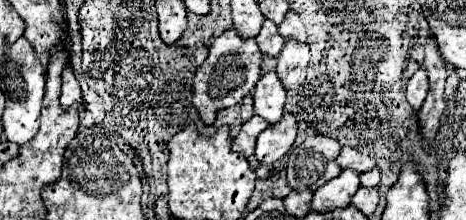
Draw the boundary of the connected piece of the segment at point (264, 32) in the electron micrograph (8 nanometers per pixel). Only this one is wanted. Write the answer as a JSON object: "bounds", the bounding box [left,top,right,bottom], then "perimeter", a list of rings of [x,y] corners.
{"bounds":[255,19,285,57],"perimeter":[[[269,19],[263,21],[263,27],[261,27],[261,33],[255,37],[259,49],[263,55],[269,55],[269,57],[277,57],[283,47],[285,47],[285,39],[279,35],[277,31],[277,25]]]}

